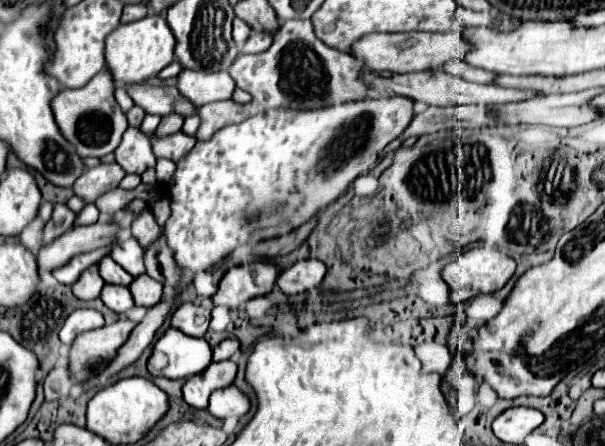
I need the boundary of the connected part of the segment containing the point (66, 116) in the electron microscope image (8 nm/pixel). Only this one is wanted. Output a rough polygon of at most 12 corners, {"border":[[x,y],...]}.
{"border":[[109,69],[61,87],[51,109],[79,157],[113,153],[127,129]]}

